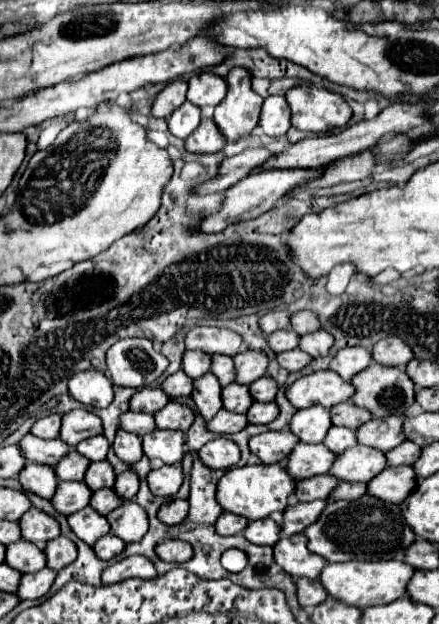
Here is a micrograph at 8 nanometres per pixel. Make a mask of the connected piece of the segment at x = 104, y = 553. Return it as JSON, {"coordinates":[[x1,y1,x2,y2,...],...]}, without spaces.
{"coordinates":[[111,533,103,535,93,545,93,553,103,561,109,561,109,559,117,557,119,553,123,553,123,549,125,549,125,543,121,539,117,539,115,535,111,535]]}

